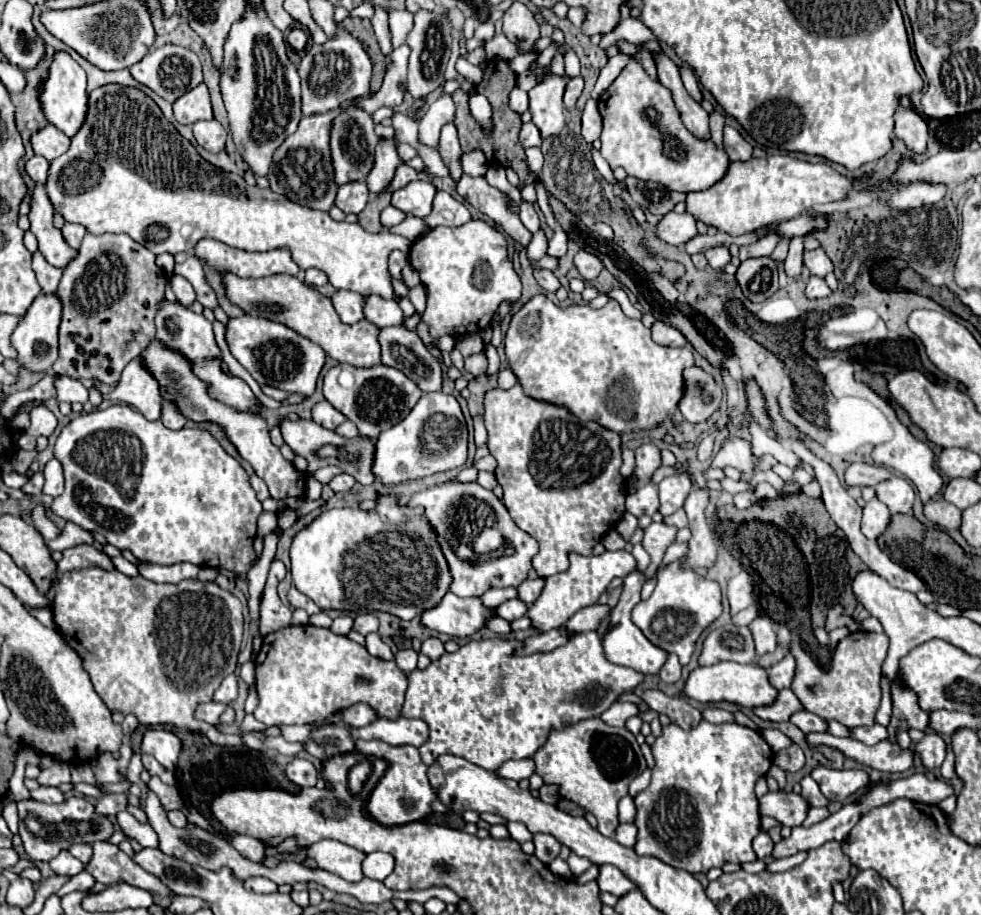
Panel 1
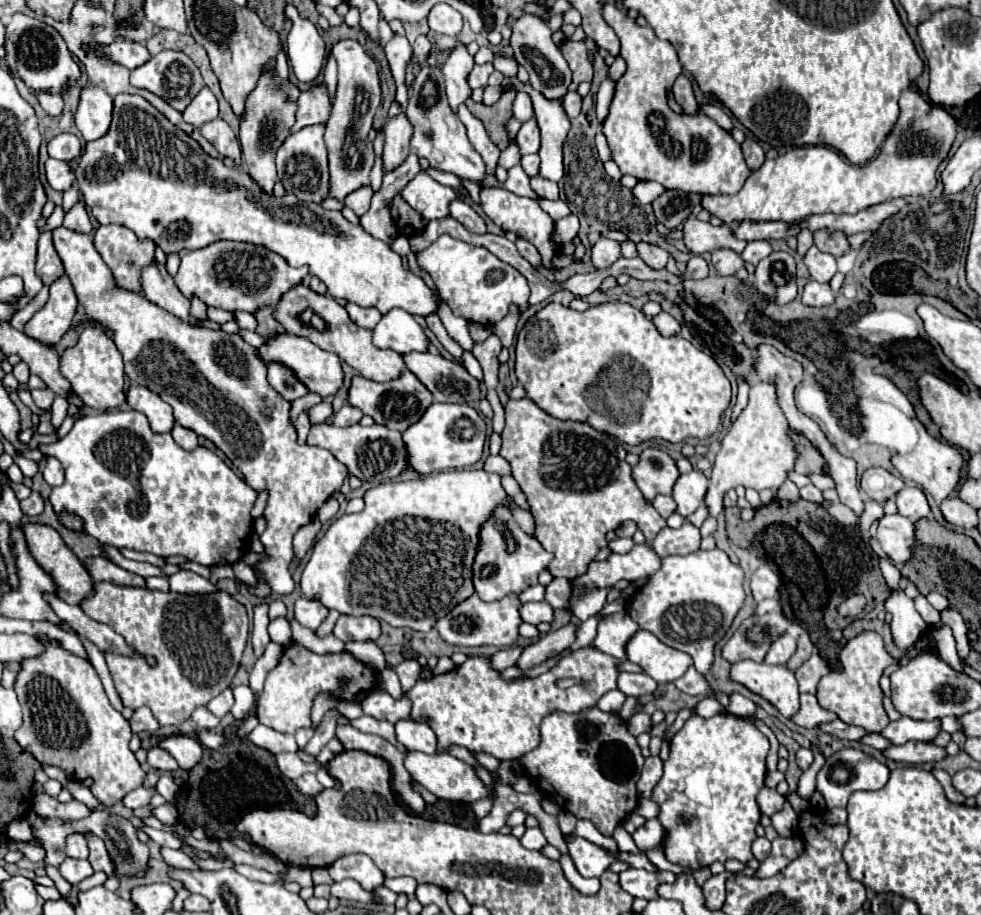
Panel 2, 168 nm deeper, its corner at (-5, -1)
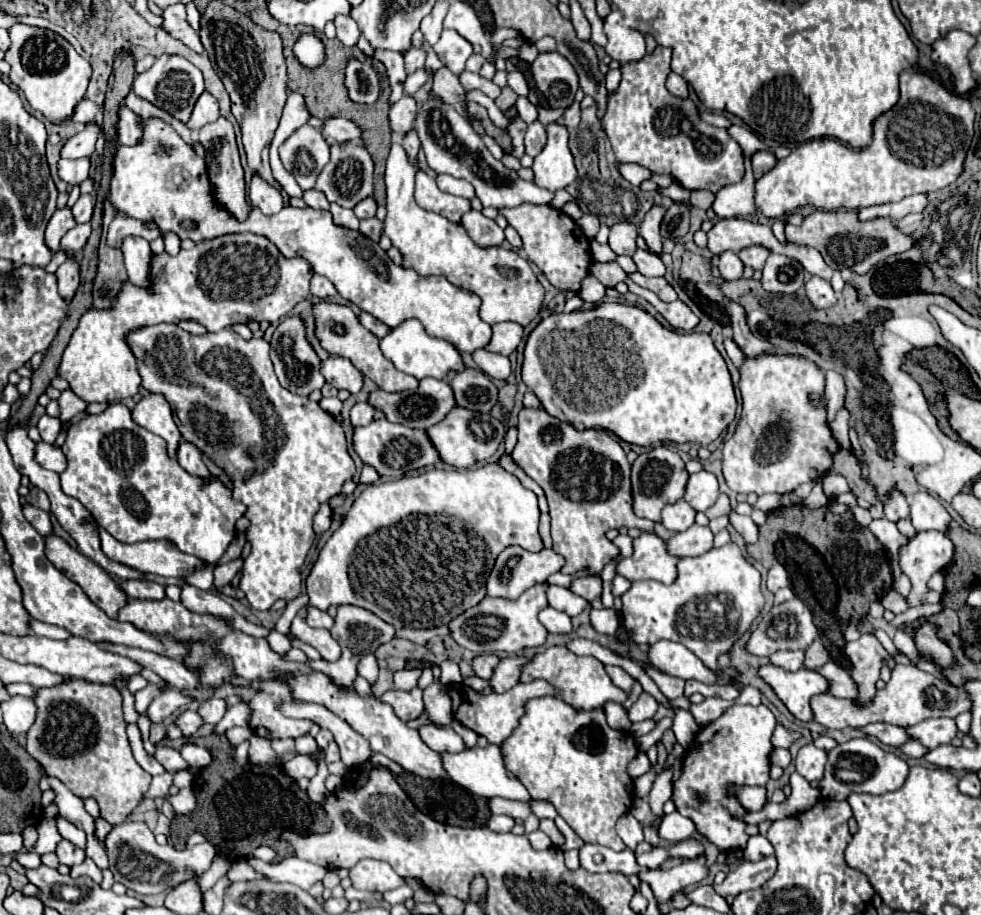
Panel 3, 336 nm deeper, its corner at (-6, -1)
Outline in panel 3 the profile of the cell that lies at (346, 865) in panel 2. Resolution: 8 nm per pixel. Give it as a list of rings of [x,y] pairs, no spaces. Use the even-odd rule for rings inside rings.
[[[359,860],[357,866],[349,870],[349,878],[353,882],[353,888],[357,890],[387,892],[405,884],[405,880],[397,876],[387,862],[377,862],[377,860]]]

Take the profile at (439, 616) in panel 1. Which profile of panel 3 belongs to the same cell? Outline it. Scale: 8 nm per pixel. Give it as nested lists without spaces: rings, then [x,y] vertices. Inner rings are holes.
[[[537,584],[529,590],[525,590],[517,600],[501,600],[501,598],[491,598],[485,596],[477,606],[465,610],[465,614],[453,618],[449,622],[449,632],[453,640],[467,648],[473,650],[475,654],[493,654],[493,652],[507,652],[507,654],[517,654],[525,648],[533,646],[543,646],[547,638],[545,626],[537,620],[537,612],[547,606],[545,598],[545,584]]]

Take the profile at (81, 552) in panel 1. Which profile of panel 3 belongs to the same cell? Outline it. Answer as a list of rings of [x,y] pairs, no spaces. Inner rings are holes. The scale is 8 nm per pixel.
[[[117,580],[117,582],[119,582],[119,588],[129,598],[151,598],[151,600],[165,598],[165,588],[149,580]]]

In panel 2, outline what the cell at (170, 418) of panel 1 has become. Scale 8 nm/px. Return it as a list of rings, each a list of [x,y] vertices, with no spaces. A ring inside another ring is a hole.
[[[176,424],[174,428],[172,428],[172,438],[176,440],[176,444],[178,446],[182,446],[184,450],[194,450],[196,446],[198,446],[198,436],[192,432],[192,430],[186,430],[186,428],[182,428],[180,424]]]

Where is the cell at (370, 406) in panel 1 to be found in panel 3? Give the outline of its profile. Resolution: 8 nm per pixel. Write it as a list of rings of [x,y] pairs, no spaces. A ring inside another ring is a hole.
[[[423,378],[419,380],[417,390],[407,390],[407,392],[385,392],[385,390],[373,390],[369,392],[369,404],[383,412],[385,418],[389,422],[397,422],[409,428],[429,428],[437,422],[441,422],[445,418],[445,414],[455,408],[455,400],[453,400],[453,390],[449,388],[447,382],[443,380],[435,380],[435,378]]]

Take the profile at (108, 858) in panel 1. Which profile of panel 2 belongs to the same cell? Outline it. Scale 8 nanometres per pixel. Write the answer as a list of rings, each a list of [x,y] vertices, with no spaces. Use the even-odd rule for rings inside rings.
[[[86,834],[86,842],[88,842],[88,850],[90,850],[88,862],[92,864],[92,868],[96,872],[106,872],[108,876],[114,876],[114,864],[108,856],[108,850],[106,850],[104,842],[94,834]]]

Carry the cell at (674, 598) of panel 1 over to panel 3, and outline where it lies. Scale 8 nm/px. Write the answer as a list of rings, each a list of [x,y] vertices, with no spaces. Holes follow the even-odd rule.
[[[725,544],[695,558],[681,558],[677,578],[669,586],[657,580],[633,582],[621,596],[623,624],[633,632],[637,644],[653,644],[663,638],[679,642],[719,674],[717,658],[747,632],[763,608],[759,582],[759,572],[745,560],[739,546]]]

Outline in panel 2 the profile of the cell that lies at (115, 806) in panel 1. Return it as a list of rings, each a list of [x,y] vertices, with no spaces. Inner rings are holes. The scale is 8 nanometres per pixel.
[[[140,786],[140,788],[132,790],[122,802],[128,808],[140,808],[140,806],[148,806],[154,794],[156,794],[156,788],[144,788],[144,786]]]

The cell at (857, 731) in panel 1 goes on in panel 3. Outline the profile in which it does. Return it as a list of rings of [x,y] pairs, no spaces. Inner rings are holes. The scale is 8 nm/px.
[[[927,718],[917,726],[905,726],[913,740],[921,742],[925,748],[937,748],[941,744],[949,744],[957,734],[957,726],[953,718]]]

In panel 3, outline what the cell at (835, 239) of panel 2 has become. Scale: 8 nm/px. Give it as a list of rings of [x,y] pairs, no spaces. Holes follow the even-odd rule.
[[[815,210],[811,212],[801,226],[787,224],[785,226],[785,238],[797,246],[813,246],[817,248],[823,256],[825,262],[833,270],[841,268],[851,268],[857,274],[869,272],[877,262],[883,258],[889,258],[893,254],[905,252],[913,246],[913,240],[899,232],[891,220],[867,220],[859,222],[853,210],[835,210],[835,212],[825,212],[825,210]]]

